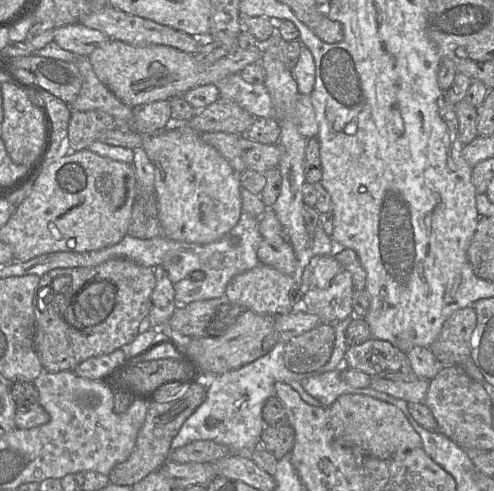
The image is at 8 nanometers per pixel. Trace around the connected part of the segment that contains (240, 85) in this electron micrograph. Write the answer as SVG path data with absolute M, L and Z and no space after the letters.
M232 74L217 85L220 97L230 99L255 118L275 118L275 109L264 84L250 84Z

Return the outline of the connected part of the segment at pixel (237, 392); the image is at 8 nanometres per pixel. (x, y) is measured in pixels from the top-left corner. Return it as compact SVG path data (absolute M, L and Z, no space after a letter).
M354 315L334 324L335 344L329 362L319 371L307 376L298 376L289 371L284 364L283 351L286 343L278 343L267 354L255 361L219 376L204 379L207 381L207 393L204 402L185 421L171 444L171 452L193 441L211 440L225 445L231 454L248 456L256 444L261 441L265 427L262 410L268 398L276 396L275 384L283 382L290 384L293 381L301 382L305 378L320 375L325 372L340 369L345 362L347 350L346 330L356 317Z

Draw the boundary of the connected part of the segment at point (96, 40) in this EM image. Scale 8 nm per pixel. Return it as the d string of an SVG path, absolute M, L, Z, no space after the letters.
M77 23L55 29L54 41L64 50L76 56L88 57L109 39L98 30Z

